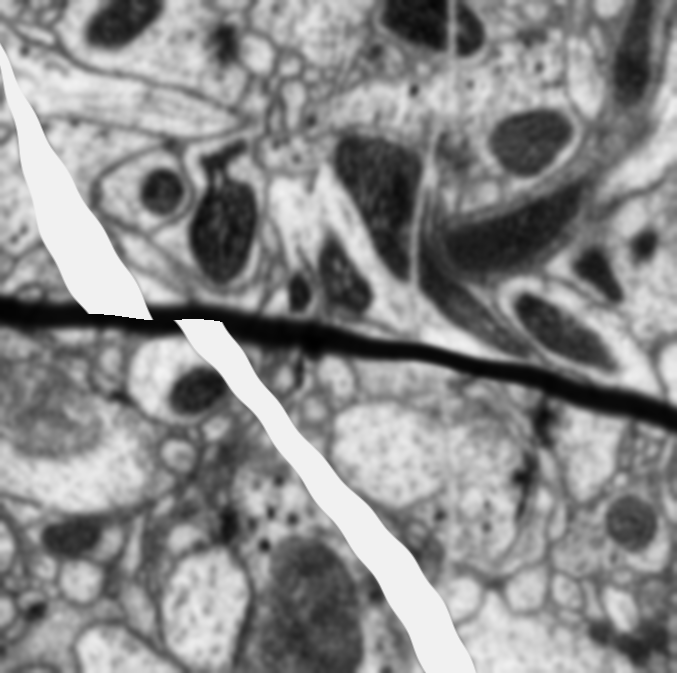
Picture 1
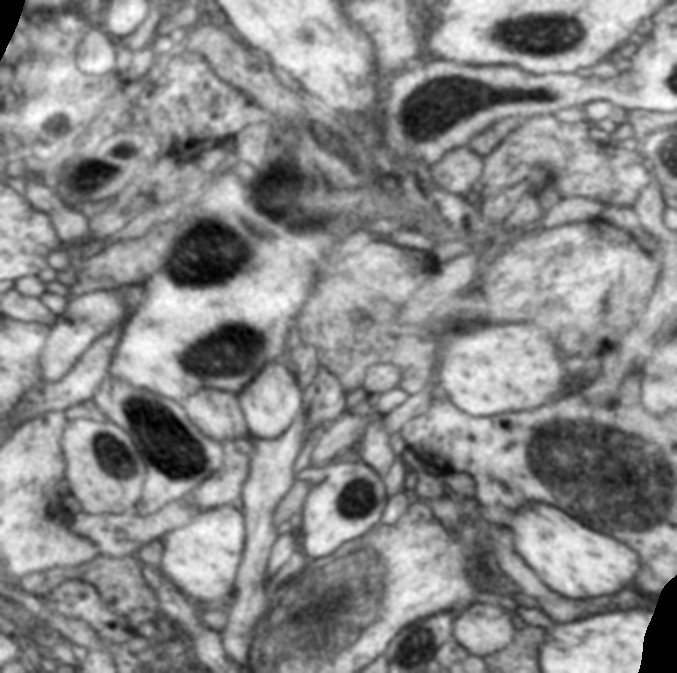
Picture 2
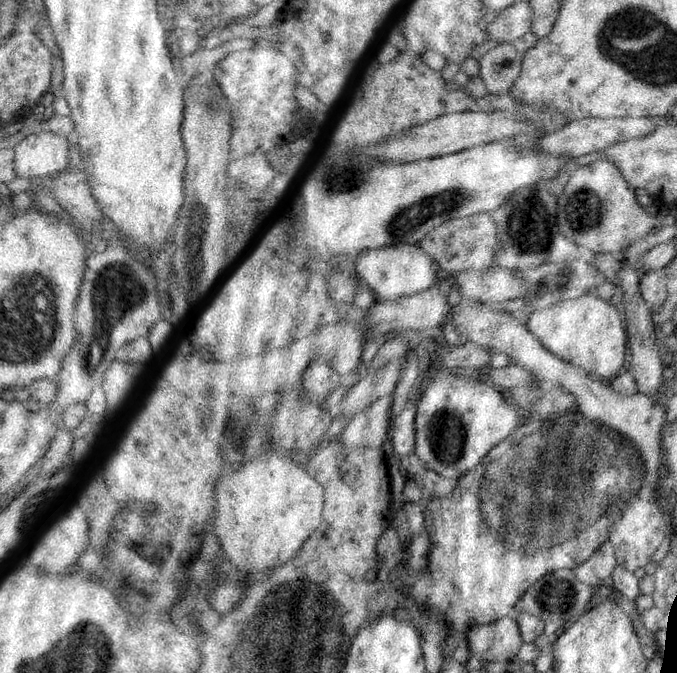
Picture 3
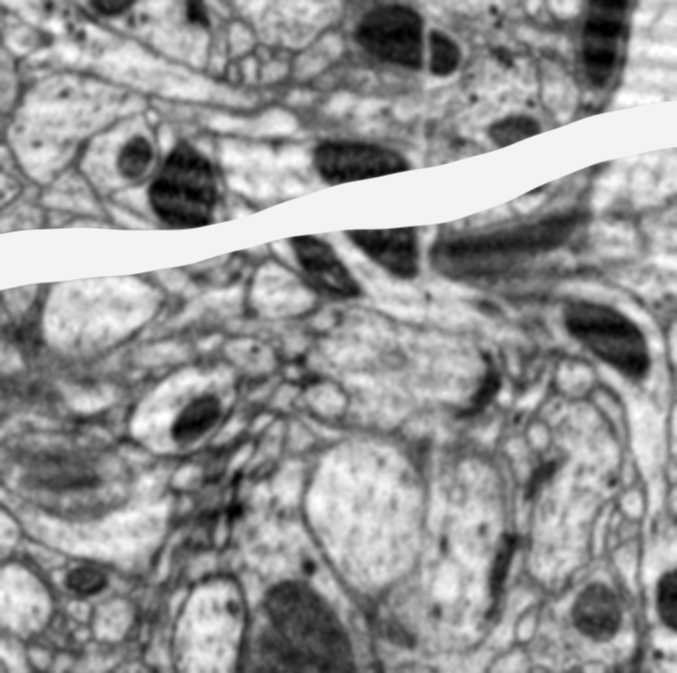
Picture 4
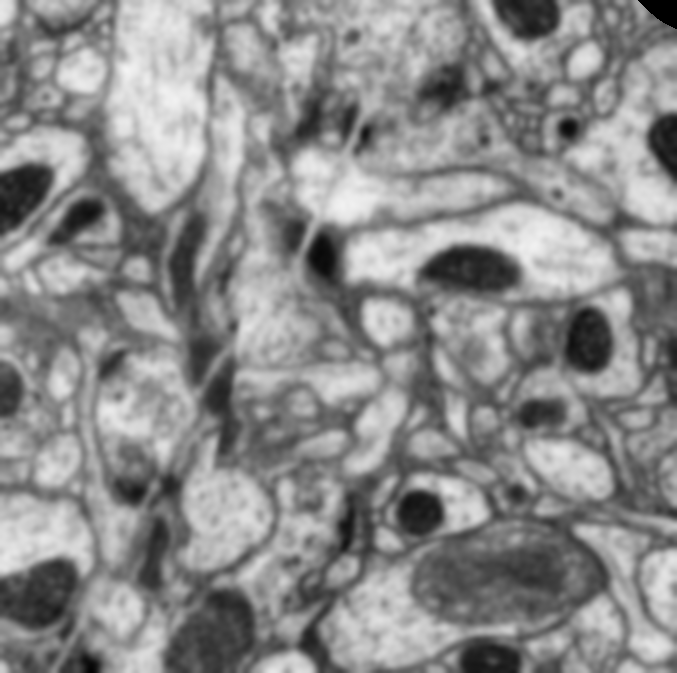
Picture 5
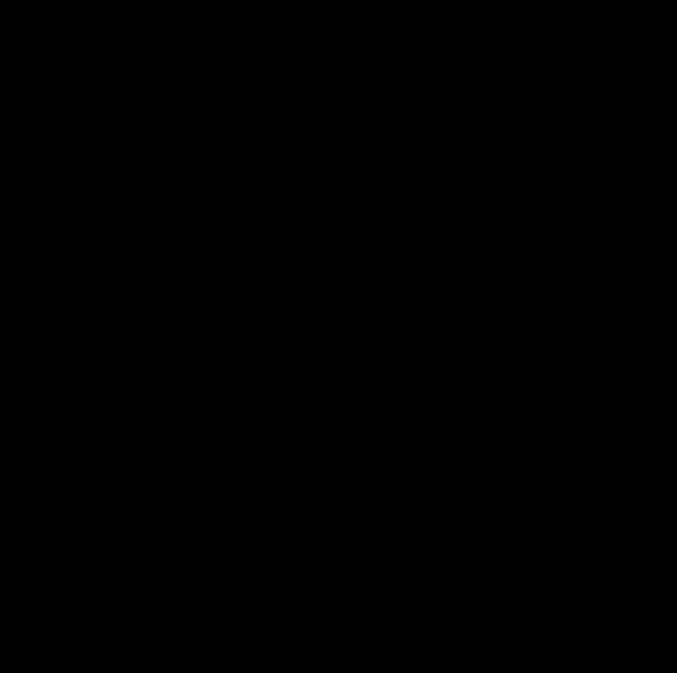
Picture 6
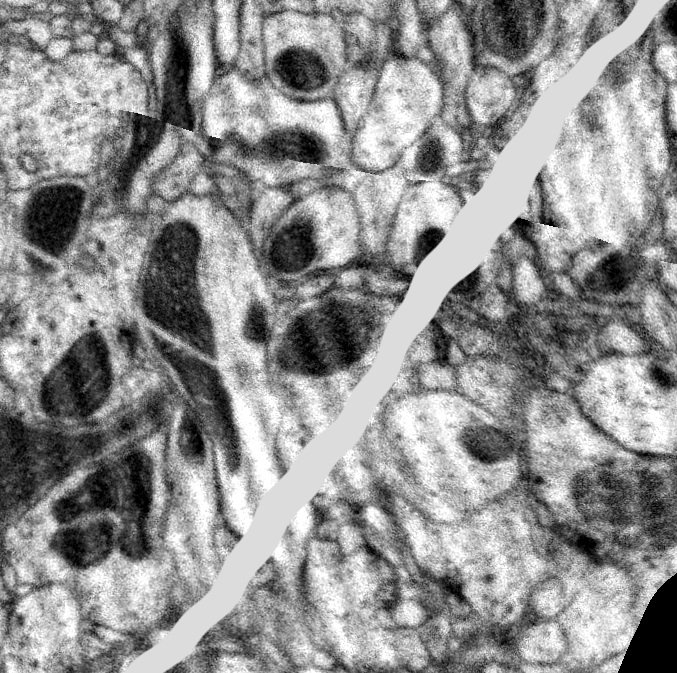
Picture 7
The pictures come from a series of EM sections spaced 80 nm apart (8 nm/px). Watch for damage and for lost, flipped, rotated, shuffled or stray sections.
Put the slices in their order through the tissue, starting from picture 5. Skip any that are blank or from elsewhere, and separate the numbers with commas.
5, 3, 2, 4, 1, 7

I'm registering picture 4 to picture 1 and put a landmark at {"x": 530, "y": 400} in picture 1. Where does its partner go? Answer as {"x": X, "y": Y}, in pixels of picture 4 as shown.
{"x": 521, "y": 461}

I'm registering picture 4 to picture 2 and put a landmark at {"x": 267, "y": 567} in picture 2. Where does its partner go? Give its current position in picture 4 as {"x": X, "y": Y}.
{"x": 98, "y": 390}

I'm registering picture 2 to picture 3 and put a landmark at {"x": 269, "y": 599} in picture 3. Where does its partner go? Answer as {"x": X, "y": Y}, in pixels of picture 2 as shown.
{"x": 569, "y": 431}

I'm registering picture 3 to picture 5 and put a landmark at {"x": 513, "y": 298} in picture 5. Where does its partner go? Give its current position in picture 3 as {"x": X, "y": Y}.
{"x": 507, "y": 207}

